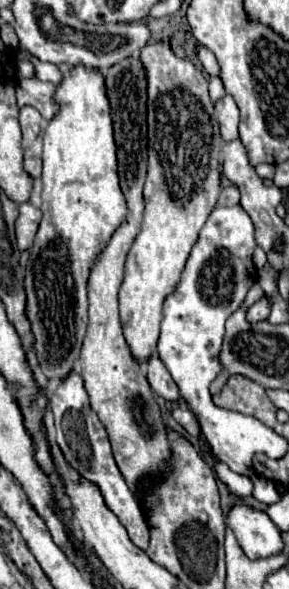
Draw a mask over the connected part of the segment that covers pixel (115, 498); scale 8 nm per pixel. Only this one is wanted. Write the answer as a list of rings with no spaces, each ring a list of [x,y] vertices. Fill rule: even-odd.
[[[73,371],[67,379],[63,379],[63,383],[59,383],[53,389],[51,409],[53,409],[53,417],[55,417],[57,445],[63,453],[63,457],[65,457],[65,461],[83,479],[87,479],[87,481],[91,481],[99,487],[105,505],[109,507],[109,511],[113,511],[117,515],[119,523],[127,529],[133,545],[137,545],[139,549],[145,551],[147,543],[149,543],[149,527],[145,523],[145,517],[143,517],[139,503],[131,495],[127,483],[123,481],[123,477],[121,477],[121,473],[115,465],[115,459],[113,459],[113,453],[111,453],[111,443],[107,439],[107,431],[99,423],[99,417],[95,415],[95,411],[91,411],[81,375],[75,375],[75,371]]]

